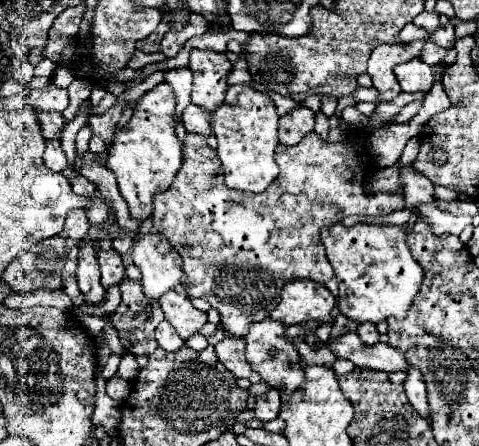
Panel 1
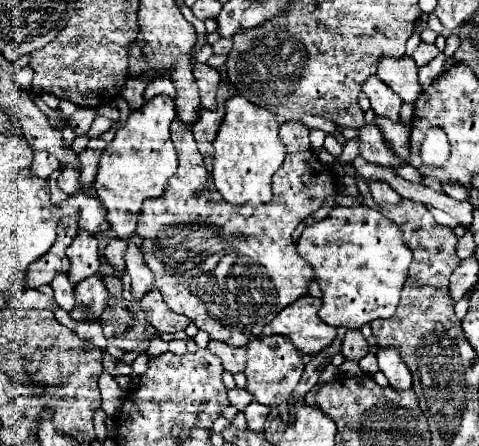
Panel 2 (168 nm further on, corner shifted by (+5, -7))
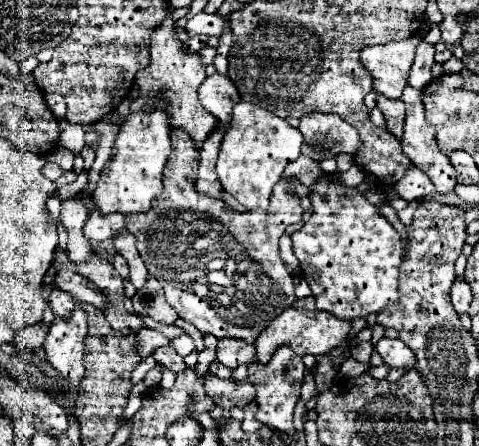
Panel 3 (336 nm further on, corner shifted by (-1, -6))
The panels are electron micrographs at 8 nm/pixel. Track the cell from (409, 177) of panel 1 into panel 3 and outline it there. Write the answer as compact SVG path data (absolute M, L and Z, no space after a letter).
M308 114L300 120L298 130L304 136L302 154L316 162L358 150L358 132L334 114Z

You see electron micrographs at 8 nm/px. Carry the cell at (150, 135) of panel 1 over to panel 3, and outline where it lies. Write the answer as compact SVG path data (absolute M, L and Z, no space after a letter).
M164 110L128 114L116 136L112 156L100 172L100 180L92 192L94 204L102 214L134 214L148 212L154 196L162 194L162 170L172 152L170 122Z

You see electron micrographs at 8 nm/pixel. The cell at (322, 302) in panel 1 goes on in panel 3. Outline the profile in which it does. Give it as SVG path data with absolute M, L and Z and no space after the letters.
M308 296L308 298L302 298L302 300L296 300L292 306L288 306L280 316L276 316L264 330L262 334L256 338L256 358L254 362L260 362L260 364L266 364L270 362L272 354L280 348L280 346L290 346L298 356L304 356L304 354L314 354L314 356L320 356L320 354L326 354L330 352L334 346L338 346L342 340L346 340L346 336L350 334L352 330L352 322L346 322L346 320L340 320L340 318L334 318L334 314L328 314L328 312L322 312L314 306L314 298Z

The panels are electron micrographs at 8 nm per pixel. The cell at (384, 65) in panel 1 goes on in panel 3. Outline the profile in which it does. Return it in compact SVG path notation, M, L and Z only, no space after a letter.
M378 94L376 106L384 114L386 130L400 140L402 138L402 126L404 126L404 102L402 100L390 100L390 98Z

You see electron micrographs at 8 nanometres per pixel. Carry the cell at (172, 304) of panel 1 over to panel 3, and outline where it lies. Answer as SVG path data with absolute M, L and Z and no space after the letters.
M152 276L146 280L146 284L140 290L136 290L132 302L134 302L136 312L154 318L160 324L176 324L178 320L176 310L170 308L164 300L164 290L160 282Z

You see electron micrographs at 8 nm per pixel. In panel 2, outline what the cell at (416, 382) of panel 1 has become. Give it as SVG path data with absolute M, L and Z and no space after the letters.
M380 349L378 351L378 367L388 377L392 389L396 389L396 391L412 389L410 371L408 371L406 363L400 359L400 353L396 353L396 349Z

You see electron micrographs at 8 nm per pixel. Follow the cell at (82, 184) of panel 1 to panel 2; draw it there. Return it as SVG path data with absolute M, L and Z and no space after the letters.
M72 167L62 169L62 175L58 177L58 187L68 195L78 193L80 191L80 173L72 171Z

